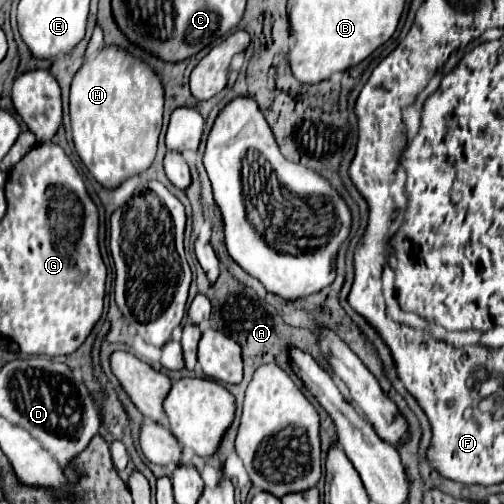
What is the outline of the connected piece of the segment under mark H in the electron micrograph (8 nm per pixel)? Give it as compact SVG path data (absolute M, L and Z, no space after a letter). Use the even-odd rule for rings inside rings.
M118 45L100 49L72 79L70 119L74 147L94 179L104 187L116 187L152 165L162 129L162 113L164 87L160 77L142 59L128 55Z

